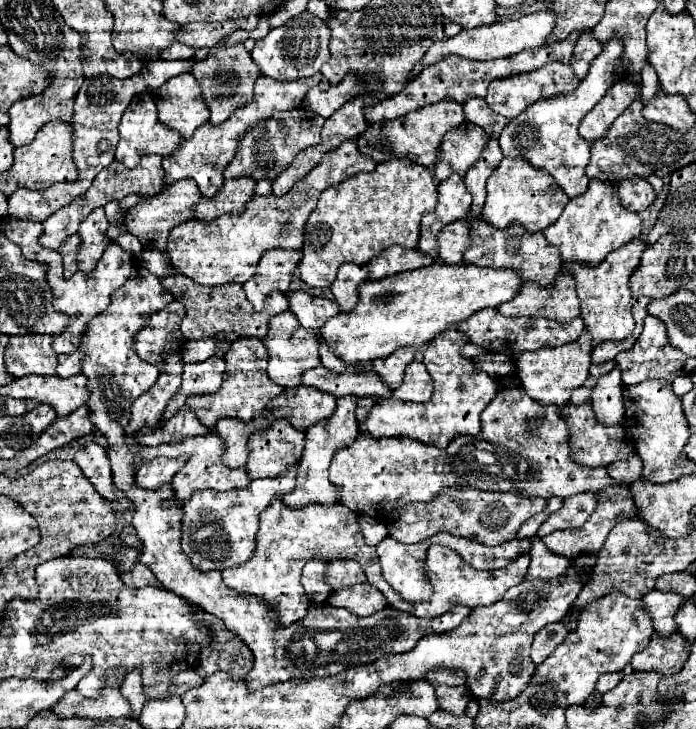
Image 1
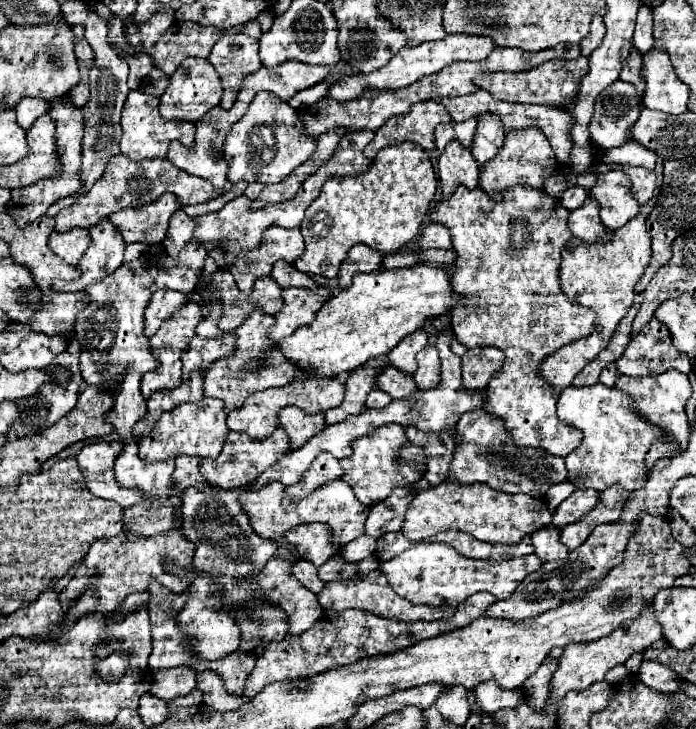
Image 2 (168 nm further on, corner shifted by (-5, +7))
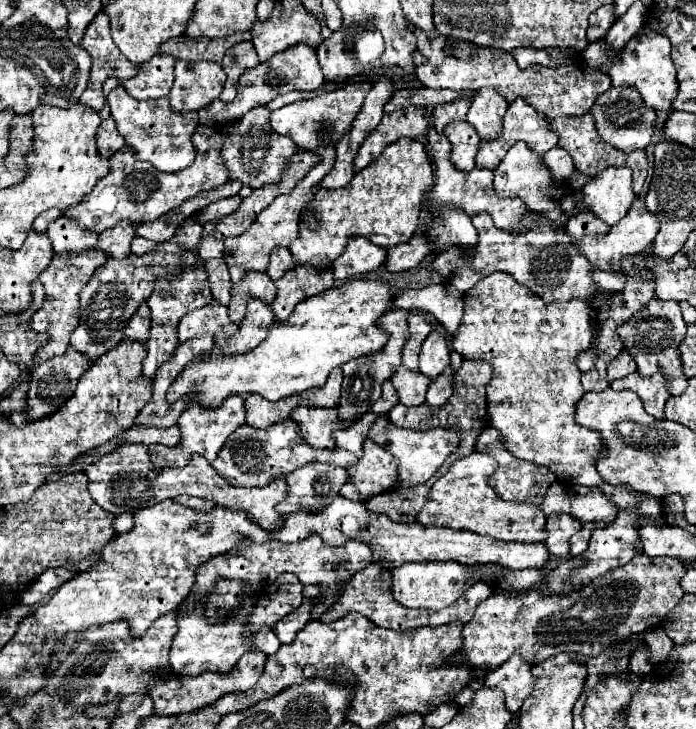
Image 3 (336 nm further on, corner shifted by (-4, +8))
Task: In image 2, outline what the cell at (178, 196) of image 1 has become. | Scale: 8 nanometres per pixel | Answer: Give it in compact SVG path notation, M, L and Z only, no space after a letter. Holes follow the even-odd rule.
M162 195L162 199L140 209L126 209L110 215L110 223L120 231L124 243L160 245L168 231L172 213L178 211L174 195Z

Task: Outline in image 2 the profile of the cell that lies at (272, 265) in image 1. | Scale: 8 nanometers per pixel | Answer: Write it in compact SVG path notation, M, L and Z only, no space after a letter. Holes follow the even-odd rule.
M272 225L262 235L262 245L254 251L242 251L230 267L234 275L236 287L244 293L250 293L256 279L270 275L274 263L278 259L286 259L294 263L298 255L304 251L304 239L300 229L284 229Z

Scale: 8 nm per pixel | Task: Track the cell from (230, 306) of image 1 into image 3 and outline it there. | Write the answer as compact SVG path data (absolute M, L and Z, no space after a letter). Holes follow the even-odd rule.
M251 272L243 278L241 284L231 288L231 298L233 296L243 296L245 304L251 298L257 298L265 304L271 304L275 298L275 282L265 272Z

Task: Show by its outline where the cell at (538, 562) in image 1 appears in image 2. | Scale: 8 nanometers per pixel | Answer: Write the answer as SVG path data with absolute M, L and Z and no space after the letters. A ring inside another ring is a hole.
M552 527L552 529L538 529L534 531L534 535L530 535L534 547L536 547L536 555L546 563L546 561L564 561L570 553L570 549L566 549L560 543L560 529Z

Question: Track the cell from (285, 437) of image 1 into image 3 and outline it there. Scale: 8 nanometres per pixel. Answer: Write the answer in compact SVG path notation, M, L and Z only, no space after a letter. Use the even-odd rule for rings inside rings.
M297 406L291 414L291 420L297 422L301 436L313 448L333 448L331 434L349 426L349 422L337 418L337 408Z

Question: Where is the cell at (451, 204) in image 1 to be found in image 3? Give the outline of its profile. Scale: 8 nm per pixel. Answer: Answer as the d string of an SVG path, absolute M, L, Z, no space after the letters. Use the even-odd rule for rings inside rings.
M451 122L445 128L445 136L451 142L451 162L461 172L475 168L475 154L479 150L479 136L467 122Z

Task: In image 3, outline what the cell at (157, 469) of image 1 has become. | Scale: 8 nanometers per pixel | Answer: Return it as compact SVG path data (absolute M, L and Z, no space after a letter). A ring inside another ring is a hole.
M225 398L225 406L217 406L217 410L197 410L197 406L189 406L183 410L183 414L177 420L177 426L181 430L181 442L173 448L169 446L149 446L149 458L155 466L185 466L193 454L199 454L213 462L225 444L225 440L241 426L245 424L245 412L243 412L243 398Z

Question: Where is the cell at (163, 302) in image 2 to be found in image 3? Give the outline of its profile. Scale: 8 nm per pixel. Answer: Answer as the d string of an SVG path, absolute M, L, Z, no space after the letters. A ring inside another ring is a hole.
M137 314L139 318L133 318L127 326L125 326L125 336L129 336L129 338L133 338L133 340L137 340L137 342L147 342L149 340L149 318L145 316L145 320L141 320L141 314ZM135 324L135 326L133 326ZM139 324L139 326L137 326Z

